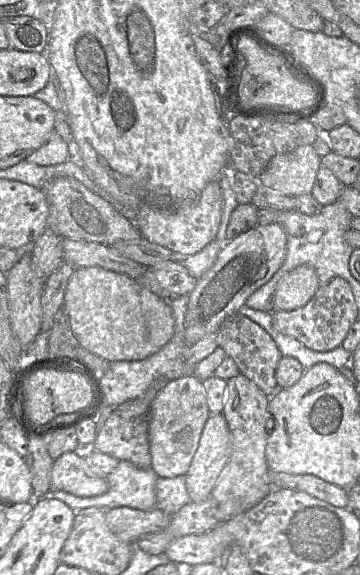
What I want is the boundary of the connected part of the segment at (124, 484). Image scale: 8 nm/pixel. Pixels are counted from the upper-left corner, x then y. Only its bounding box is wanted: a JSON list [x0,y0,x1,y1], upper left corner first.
[47,461,158,511]

